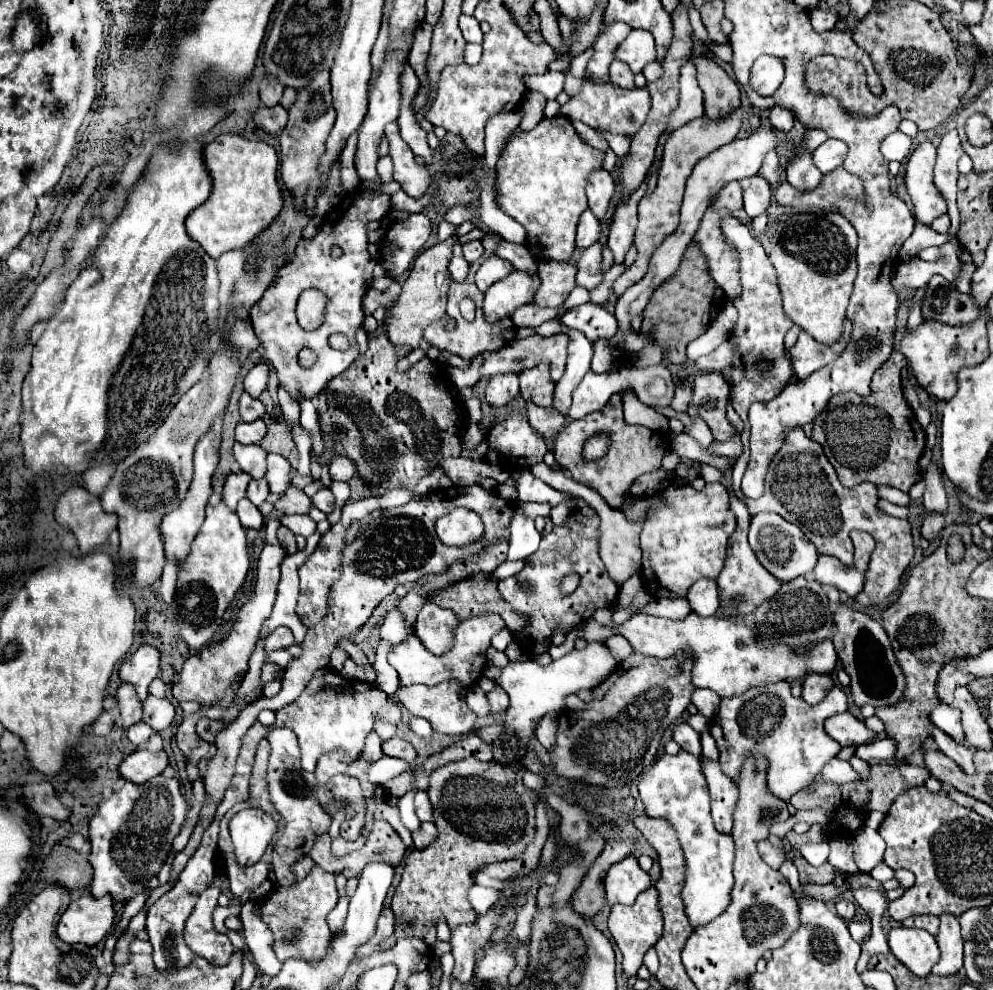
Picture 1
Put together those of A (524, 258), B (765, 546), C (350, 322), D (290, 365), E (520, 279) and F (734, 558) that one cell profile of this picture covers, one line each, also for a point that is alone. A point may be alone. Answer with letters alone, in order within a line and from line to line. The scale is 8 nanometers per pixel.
A
B
C D
E
F

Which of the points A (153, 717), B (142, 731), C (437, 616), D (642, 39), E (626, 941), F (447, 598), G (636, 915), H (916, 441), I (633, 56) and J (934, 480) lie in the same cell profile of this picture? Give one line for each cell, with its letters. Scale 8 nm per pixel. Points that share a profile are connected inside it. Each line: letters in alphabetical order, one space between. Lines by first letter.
A
B
C
D I
E G
F
H
J

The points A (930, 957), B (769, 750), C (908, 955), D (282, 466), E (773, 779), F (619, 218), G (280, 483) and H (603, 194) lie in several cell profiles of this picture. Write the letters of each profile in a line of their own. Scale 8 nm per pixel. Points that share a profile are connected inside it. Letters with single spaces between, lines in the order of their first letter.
A C
B E
D G
F
H

